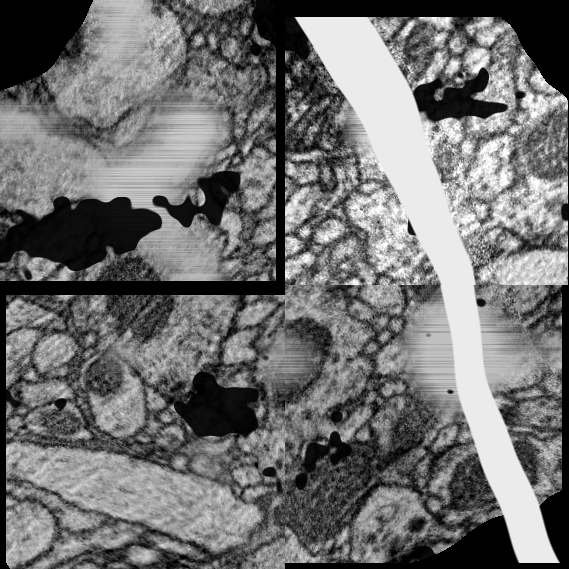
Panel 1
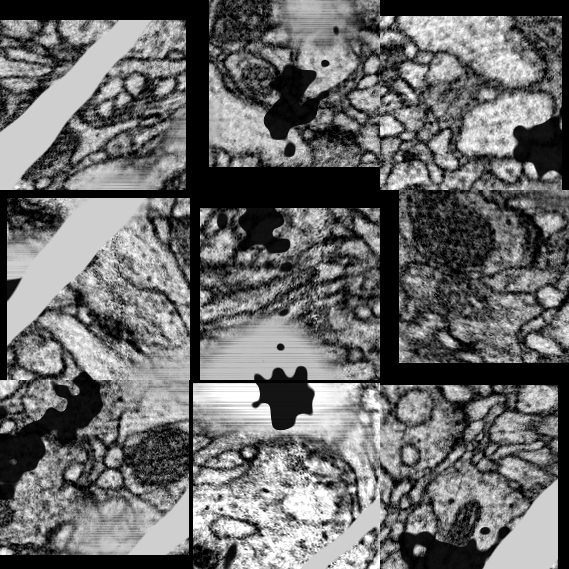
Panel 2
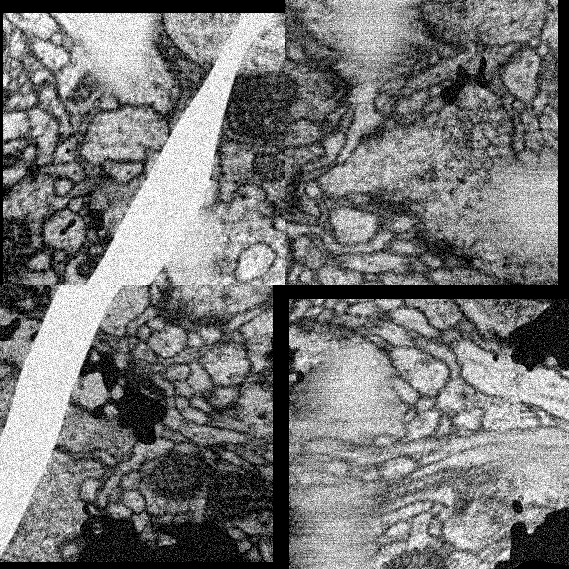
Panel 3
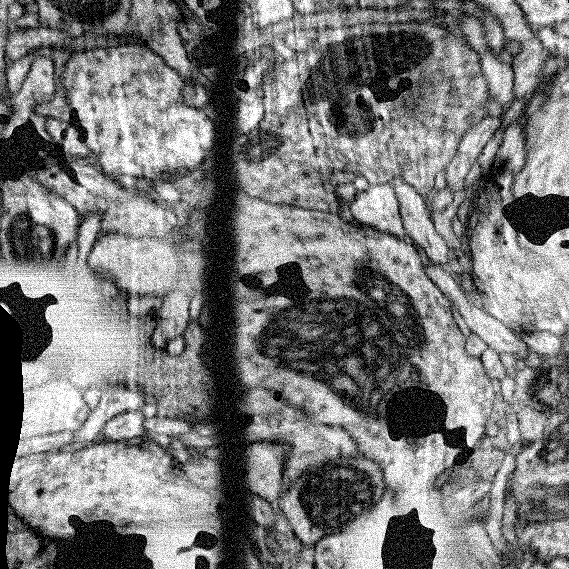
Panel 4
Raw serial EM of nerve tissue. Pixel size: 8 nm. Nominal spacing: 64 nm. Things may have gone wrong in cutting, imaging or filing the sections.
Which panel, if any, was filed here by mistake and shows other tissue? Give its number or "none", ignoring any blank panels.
4

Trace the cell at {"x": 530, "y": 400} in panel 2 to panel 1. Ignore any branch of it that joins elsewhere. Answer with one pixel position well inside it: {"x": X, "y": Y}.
{"x": 257, "y": 172}

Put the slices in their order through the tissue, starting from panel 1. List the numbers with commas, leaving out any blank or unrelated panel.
1, 3, 2

